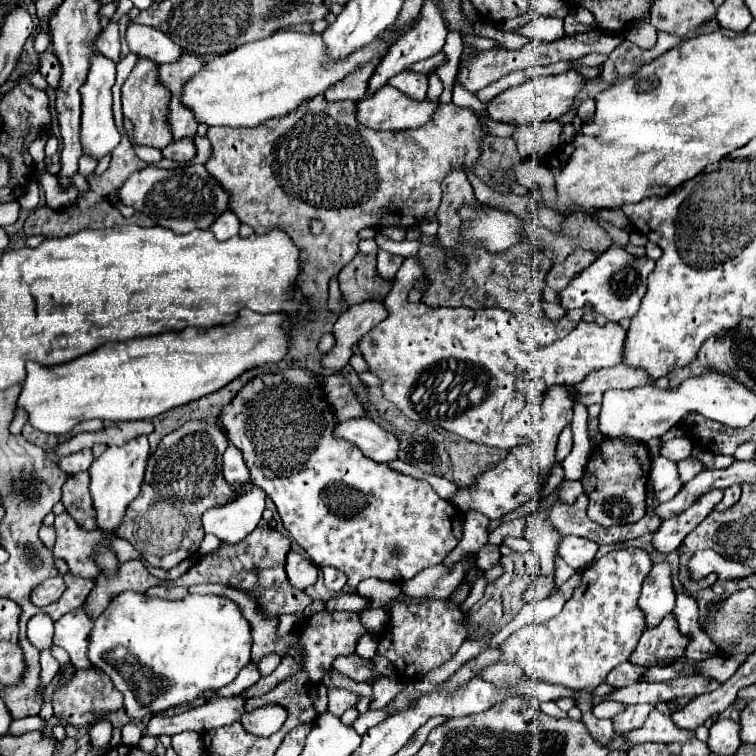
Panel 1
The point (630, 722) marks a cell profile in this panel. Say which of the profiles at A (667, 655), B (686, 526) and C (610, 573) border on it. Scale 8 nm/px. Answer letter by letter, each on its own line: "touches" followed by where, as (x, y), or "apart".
A: apart
B: apart
C: touches (612, 724)

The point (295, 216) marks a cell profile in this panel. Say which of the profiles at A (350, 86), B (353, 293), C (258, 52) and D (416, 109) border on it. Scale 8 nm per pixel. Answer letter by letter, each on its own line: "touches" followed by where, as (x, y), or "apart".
A: touches (339, 100)
B: touches (343, 267)
C: touches (266, 119)
D: touches (393, 130)

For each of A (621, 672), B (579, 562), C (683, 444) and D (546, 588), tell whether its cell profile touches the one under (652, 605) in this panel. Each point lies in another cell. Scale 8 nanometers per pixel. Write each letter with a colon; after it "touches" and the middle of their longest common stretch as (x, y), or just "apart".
A: apart
B: apart
C: apart
D: apart

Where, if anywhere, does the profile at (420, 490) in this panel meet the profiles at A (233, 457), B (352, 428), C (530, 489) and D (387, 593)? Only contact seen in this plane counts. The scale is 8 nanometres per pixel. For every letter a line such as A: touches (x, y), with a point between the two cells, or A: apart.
A: touches (243, 460)
B: touches (356, 446)
C: touches (455, 506)
D: touches (377, 579)

